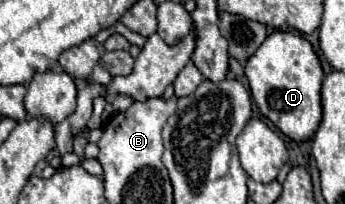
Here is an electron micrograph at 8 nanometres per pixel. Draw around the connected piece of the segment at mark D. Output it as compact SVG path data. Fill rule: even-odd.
M273 32L247 60L245 76L259 112L269 118L285 136L295 142L315 134L321 122L321 82L323 70L313 46L293 32Z

